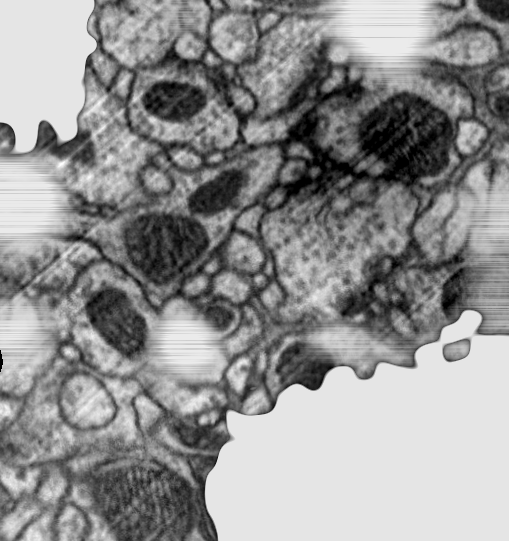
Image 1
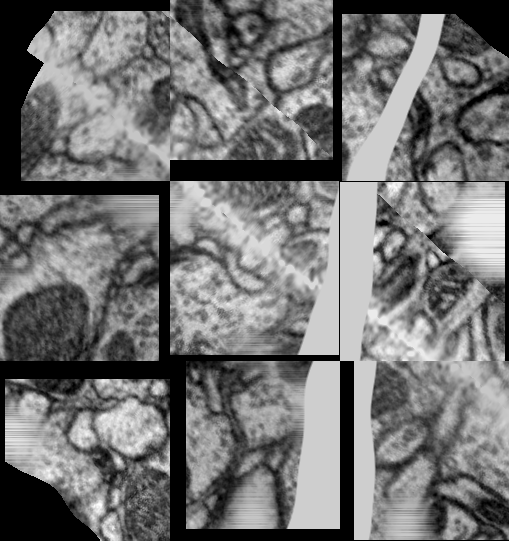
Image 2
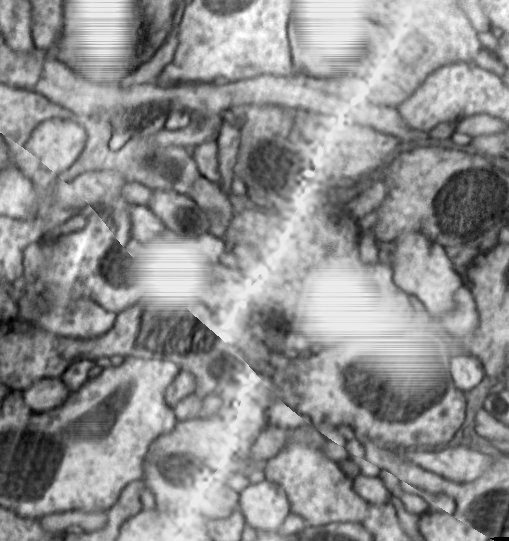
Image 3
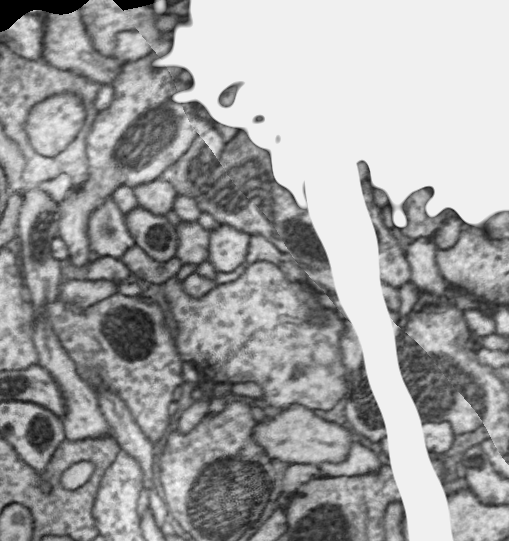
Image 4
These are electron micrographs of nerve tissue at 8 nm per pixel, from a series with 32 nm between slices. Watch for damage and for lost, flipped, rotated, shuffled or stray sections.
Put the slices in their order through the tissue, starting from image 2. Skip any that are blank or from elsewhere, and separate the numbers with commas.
2, 3, 4, 1

